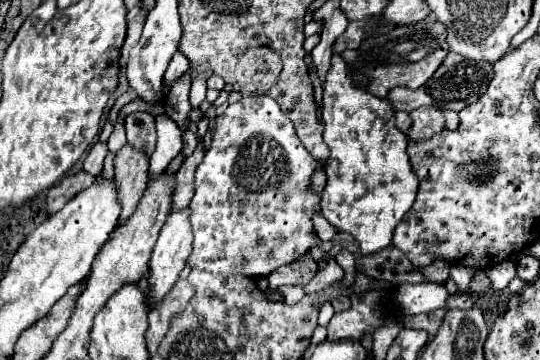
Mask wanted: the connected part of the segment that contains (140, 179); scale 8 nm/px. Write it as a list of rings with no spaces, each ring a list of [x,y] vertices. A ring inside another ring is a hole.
[[[126,143],[116,153],[114,167],[116,167],[114,181],[118,185],[118,199],[122,203],[122,215],[120,215],[120,225],[122,225],[134,213],[148,185],[148,155],[146,151],[138,151],[130,143]]]

